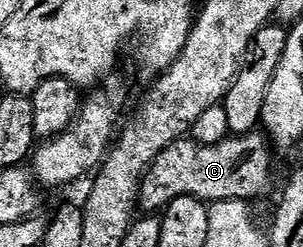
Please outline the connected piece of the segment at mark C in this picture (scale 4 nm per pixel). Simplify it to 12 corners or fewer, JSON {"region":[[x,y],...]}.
{"region":[[262,132],[174,141],[149,166],[138,208],[173,199],[254,202],[271,185]]}

